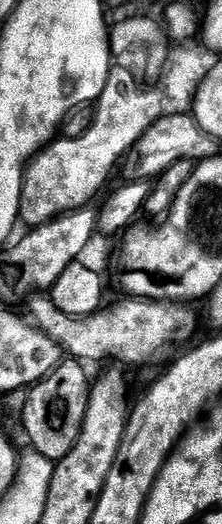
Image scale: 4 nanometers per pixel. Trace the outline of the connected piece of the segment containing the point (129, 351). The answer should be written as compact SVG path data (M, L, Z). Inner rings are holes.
M34 295L30 301L29 320L57 343L59 350L71 358L89 363L100 357L115 357L123 366L142 365L150 361L165 345L186 341L198 329L198 313L185 301L125 299L111 309L99 308L89 317L73 317L60 311L46 295Z

